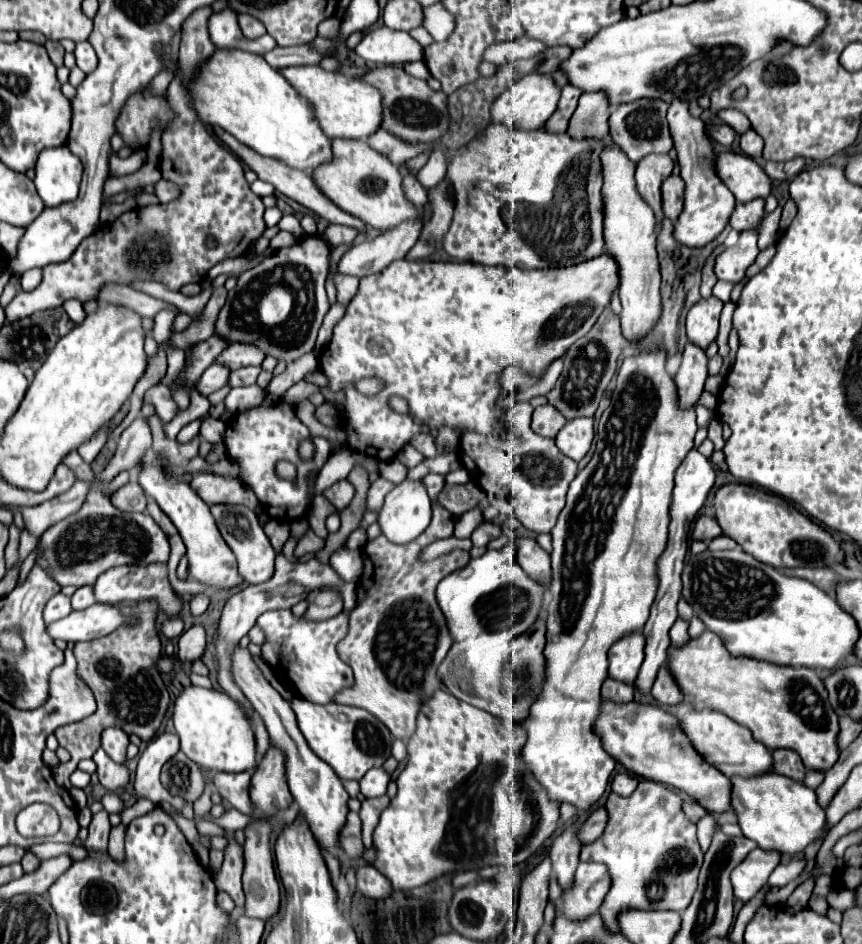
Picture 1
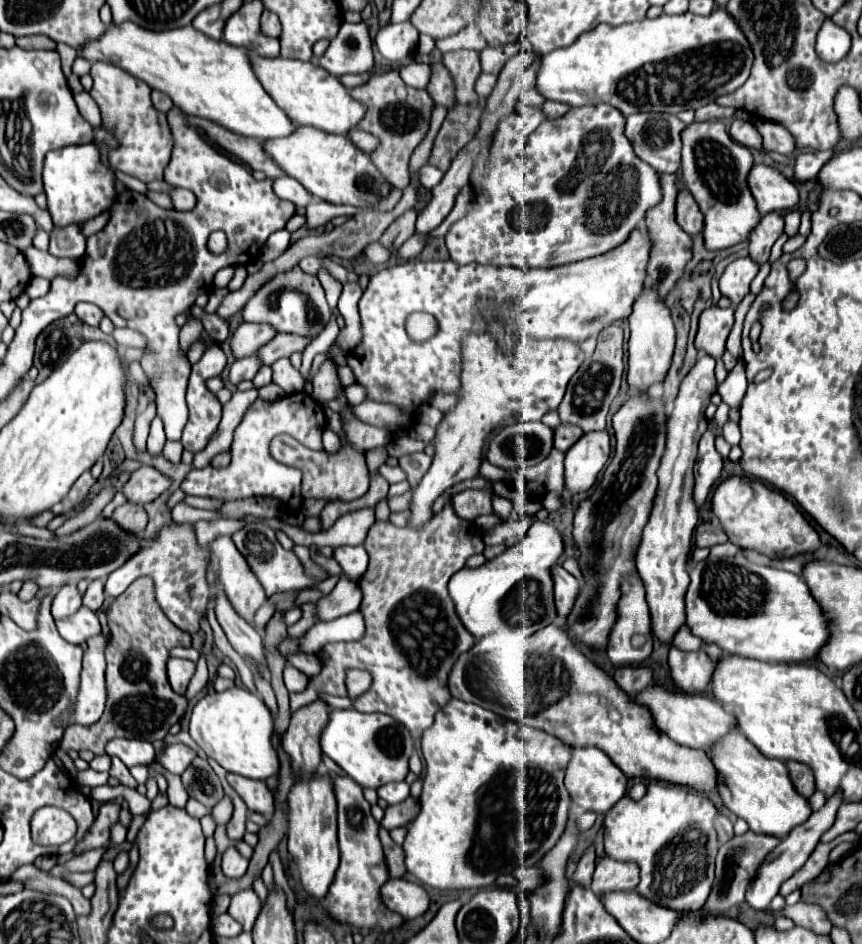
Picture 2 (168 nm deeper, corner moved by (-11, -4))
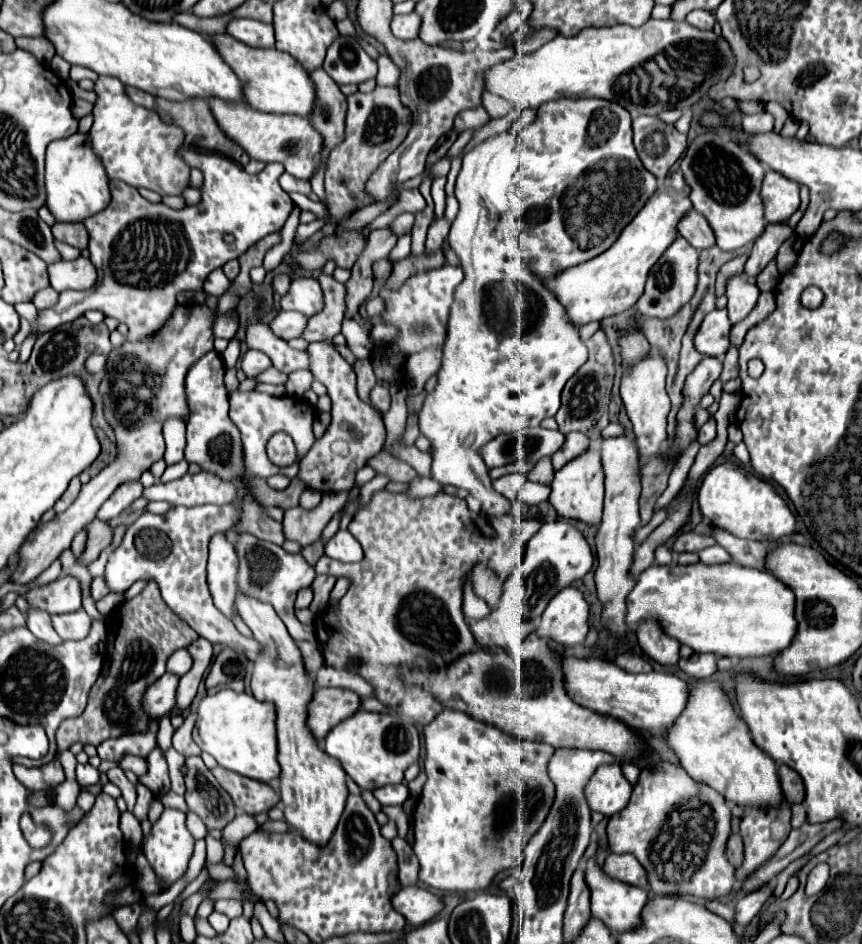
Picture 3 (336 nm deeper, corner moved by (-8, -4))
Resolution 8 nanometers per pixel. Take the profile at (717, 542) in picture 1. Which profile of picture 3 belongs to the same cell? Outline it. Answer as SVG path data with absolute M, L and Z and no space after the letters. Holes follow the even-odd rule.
M718 544L700 550L698 556L700 556L700 560L704 564L722 564L722 562L728 562L730 560L730 554L722 546L718 546Z

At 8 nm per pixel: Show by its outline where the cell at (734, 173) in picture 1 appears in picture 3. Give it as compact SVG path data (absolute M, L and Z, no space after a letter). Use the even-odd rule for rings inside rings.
M766 170L762 180L762 202L764 202L764 214L768 222L786 222L800 206L798 196L800 186L786 176L780 176L780 172Z

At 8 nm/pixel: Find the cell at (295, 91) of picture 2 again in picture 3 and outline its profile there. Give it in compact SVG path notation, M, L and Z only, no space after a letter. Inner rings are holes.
M220 34L210 38L216 48L220 48L220 54L224 60L228 60L228 66L242 78L248 80L248 104L254 110L268 112L268 114L296 114L310 118L316 104L316 86L312 84L312 78L306 68L298 64L296 58L276 50L276 48L250 48L246 44L240 44L238 40L232 40L228 34Z

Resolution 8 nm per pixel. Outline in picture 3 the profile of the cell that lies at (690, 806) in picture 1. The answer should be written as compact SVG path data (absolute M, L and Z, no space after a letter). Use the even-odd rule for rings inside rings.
M730 834L728 842L726 842L726 858L730 860L730 864L740 866L740 862L742 862L742 838L738 834Z

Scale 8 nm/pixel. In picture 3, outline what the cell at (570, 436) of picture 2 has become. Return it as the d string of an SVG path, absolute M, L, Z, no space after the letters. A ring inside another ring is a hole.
M568 432L566 434L566 442L562 444L562 448L552 456L552 464L554 470L560 470L566 462L570 462L572 458L580 456L586 448L588 448L588 438L582 432Z

